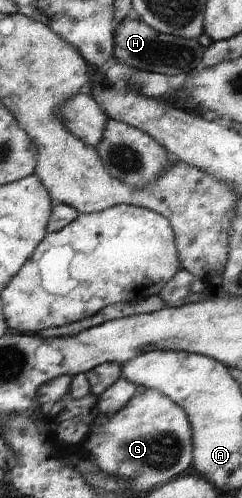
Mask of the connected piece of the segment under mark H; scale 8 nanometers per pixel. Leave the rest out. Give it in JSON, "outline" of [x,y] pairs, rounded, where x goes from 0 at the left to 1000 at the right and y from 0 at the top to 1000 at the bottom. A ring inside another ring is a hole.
{"outline":[[[541,32],[500,46],[479,46],[467,82],[475,82],[467,116],[508,131],[744,157],[798,147],[831,133],[851,102],[851,96],[831,92],[810,78],[764,78],[657,66],[595,42]]]}

